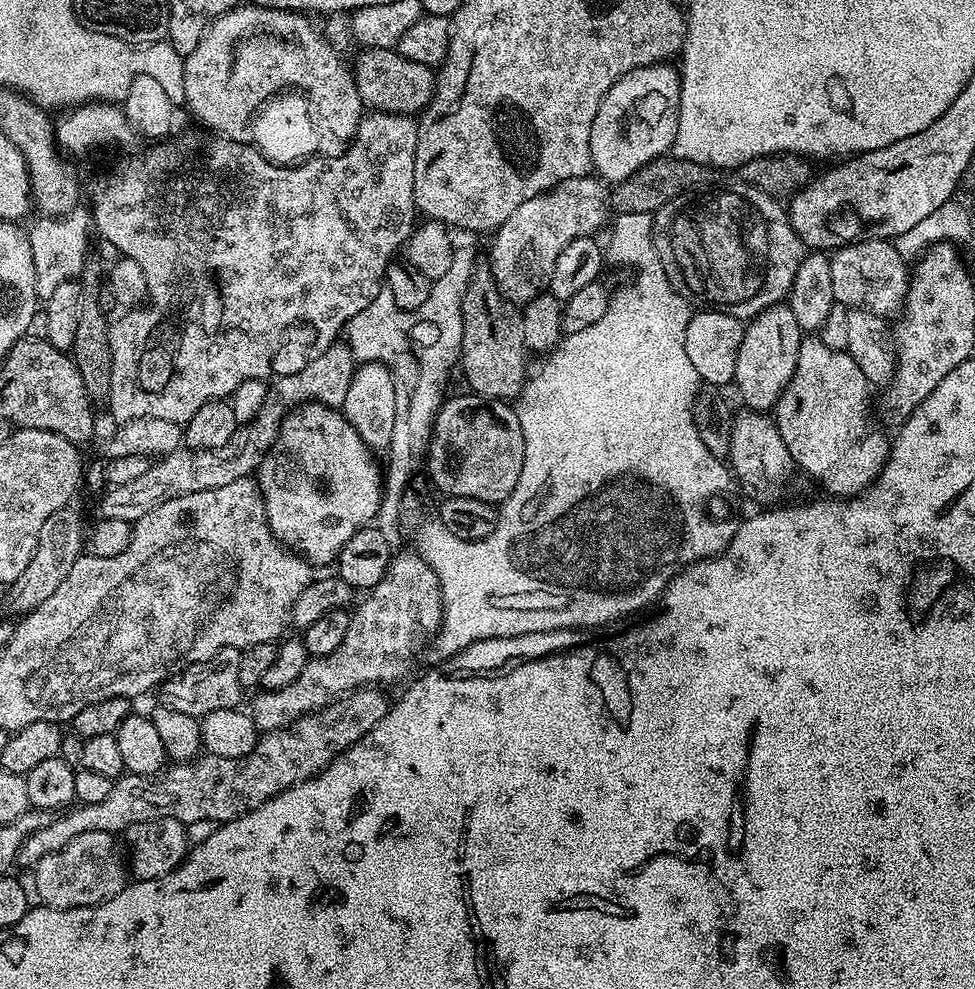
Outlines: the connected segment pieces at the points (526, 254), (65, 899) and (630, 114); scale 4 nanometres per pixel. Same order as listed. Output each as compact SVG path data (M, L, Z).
M592 174L563 180L544 195L522 202L522 206L518 206L518 210L514 210L514 214L510 214L510 218L506 218L506 222L502 222L491 237L490 271L497 288L517 305L527 304L547 289L558 254L562 254L574 238L599 233L599 228L609 223L608 212L609 189Z
M91 832L90 834L78 834L74 842L66 842L62 850L54 850L52 854L46 854L34 866L38 891L41 894L41 902L46 908L89 908L95 904L106 902L114 898L130 883L130 868L126 863L125 853L116 845L117 837L111 832Z
M671 63L642 66L618 78L602 98L590 126L590 158L595 175L604 182L619 182L630 178L646 162L665 155L676 137L679 113L680 73Z

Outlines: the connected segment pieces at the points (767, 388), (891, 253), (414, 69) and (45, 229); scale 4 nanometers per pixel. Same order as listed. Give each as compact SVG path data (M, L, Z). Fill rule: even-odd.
M787 303L764 308L747 321L742 346L738 346L738 362L734 366L734 388L740 391L745 409L753 412L775 409L794 374L794 366L798 366L801 339L798 322L794 322L794 310L790 310Z
M865 238L835 249L830 256L830 278L836 303L847 309L865 308L885 318L895 317L908 294L910 268L904 265L904 256L894 245L892 240Z
M364 48L356 56L356 65L351 65L350 74L358 86L360 101L365 109L373 112L389 112L399 116L415 117L423 113L436 93L436 72L429 65L414 62L410 58L402 58L395 48Z
M75 204L70 211L61 217L41 217L32 228L29 227L27 237L30 242L31 258L34 260L35 292L37 299L46 301L62 286L63 282L77 279L81 267L86 263L84 242L94 226L91 209Z

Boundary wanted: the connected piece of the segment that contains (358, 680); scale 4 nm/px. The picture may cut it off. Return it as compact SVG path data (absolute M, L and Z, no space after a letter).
M397 551L382 582L378 582L378 586L371 588L365 596L368 597L361 604L359 601L355 605L351 613L350 630L346 630L346 638L342 638L342 646L338 646L334 654L309 659L302 674L298 674L290 686L261 691L261 696L250 707L250 715L257 729L282 728L300 716L307 716L332 704L357 688L392 684L411 670L416 660L420 624L436 630L442 623L440 583L434 570L419 552Z

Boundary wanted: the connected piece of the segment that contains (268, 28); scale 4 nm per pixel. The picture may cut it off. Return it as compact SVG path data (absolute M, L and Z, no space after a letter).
M248 2L245 8L243 6L231 8L226 14L222 14L218 19L212 21L207 30L202 34L202 42L198 42L198 46L194 46L194 50L190 50L190 54L184 57L184 104L186 108L189 108L206 127L213 128L216 131L213 133L219 134L223 139L245 141L250 134L248 129L249 124L246 121L248 112L252 108L255 108L256 104L260 103L260 100L264 96L268 96L269 92L272 92L273 89L280 88L280 85L284 84L304 84L304 86L306 84L314 84L316 80L326 78L328 74L334 74L336 72L336 63L342 59L341 53L333 48L321 33L319 36L316 33L315 26L308 20L311 19L307 15L299 12L289 12L286 8L263 8L254 2Z

